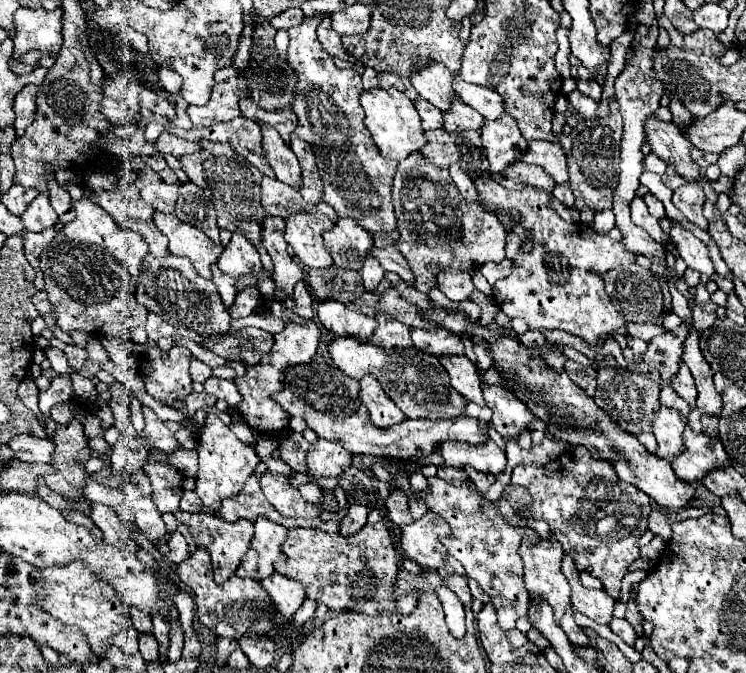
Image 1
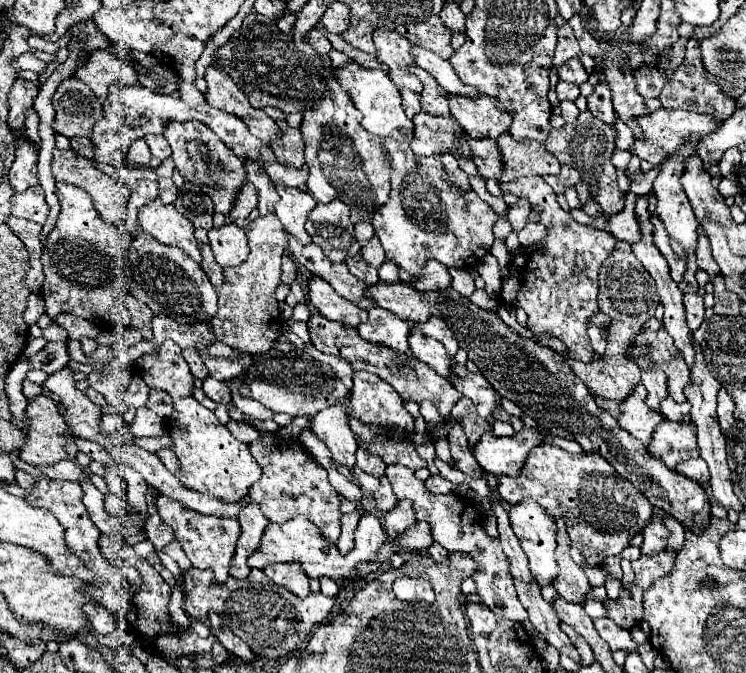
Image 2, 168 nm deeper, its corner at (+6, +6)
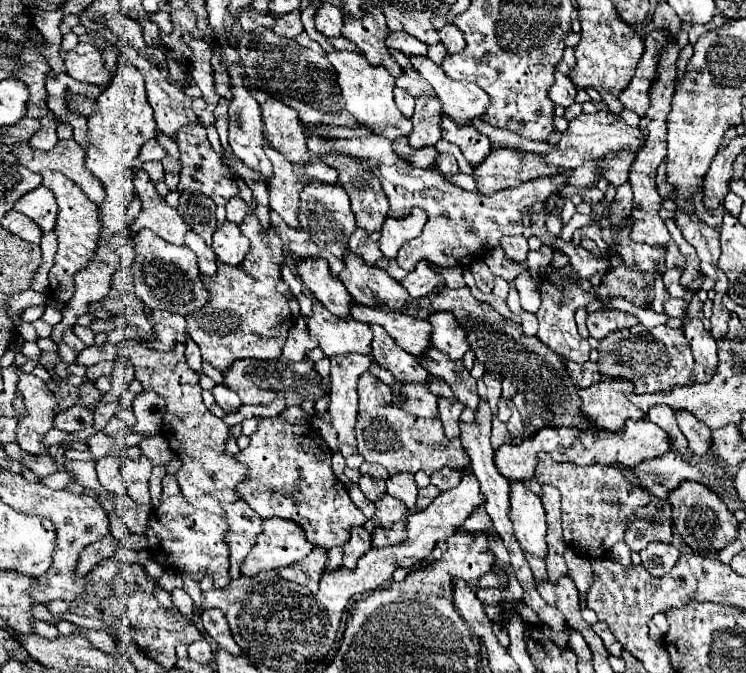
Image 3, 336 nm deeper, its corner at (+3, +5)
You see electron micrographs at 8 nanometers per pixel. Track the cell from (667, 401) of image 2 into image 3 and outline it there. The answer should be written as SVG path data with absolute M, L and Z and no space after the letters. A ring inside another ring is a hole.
M687 412L677 414L677 424L679 424L681 432L685 434L685 438L689 440L689 450L695 456L705 456L711 442L713 442L711 440L711 430L703 422L699 422L691 414L687 414Z

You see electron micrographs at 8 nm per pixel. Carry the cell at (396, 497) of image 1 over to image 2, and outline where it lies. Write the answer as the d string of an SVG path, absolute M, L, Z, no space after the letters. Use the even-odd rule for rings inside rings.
M386 477L380 479L380 489L374 491L374 499L376 499L376 505L378 505L380 511L390 511L394 507L394 503L398 503L398 499L394 497Z

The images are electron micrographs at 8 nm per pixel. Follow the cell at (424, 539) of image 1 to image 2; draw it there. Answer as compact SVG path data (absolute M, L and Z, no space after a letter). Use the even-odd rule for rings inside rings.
M398 501L398 505L384 513L384 529L388 531L388 535L392 539L400 537L410 525L414 525L416 515L414 515L414 505L410 505L410 501Z

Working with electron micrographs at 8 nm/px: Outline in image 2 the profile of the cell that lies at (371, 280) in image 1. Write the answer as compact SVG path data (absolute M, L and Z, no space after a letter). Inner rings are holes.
M378 237L370 239L370 241L368 241L368 245L364 245L364 247L362 247L362 257L368 261L368 265L372 265L372 267L380 269L380 265L386 261L386 255L384 255L384 249L382 249L382 245L380 245Z

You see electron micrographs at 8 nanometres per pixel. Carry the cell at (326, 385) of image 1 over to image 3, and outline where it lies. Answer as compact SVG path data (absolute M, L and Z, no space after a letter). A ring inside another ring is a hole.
M283 356L275 360L237 360L223 372L223 384L235 390L243 404L269 404L271 400L283 398L289 406L299 406L305 398L321 398L321 376L315 372L311 360L289 362Z

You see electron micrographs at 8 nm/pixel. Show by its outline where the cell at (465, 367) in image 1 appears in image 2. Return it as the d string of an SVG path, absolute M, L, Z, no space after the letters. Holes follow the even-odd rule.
M416 325L410 331L410 349L412 349L412 353L420 361L424 361L426 365L430 365L442 377L446 377L446 379L454 377L454 373L450 373L450 365L454 365L454 361L446 353L446 347L440 341L430 339L430 337L418 333L418 327Z

